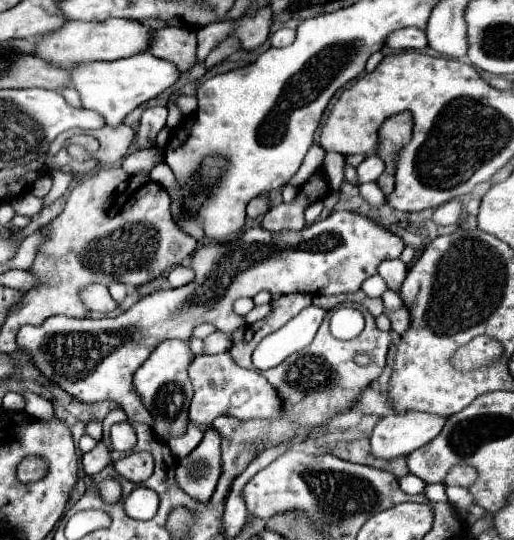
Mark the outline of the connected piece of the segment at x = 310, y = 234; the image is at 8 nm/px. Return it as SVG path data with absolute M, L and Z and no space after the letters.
M332 212L328 218L314 222L302 230L280 230L270 232L260 226L244 230L244 234L234 242L206 242L198 246L192 256L192 268L196 278L180 288L158 290L150 296L140 298L128 312L116 318L66 318L66 316L52 316L42 326L24 326L18 332L18 346L20 350L28 352L38 366L38 370L62 386L68 394L78 398L80 402L94 402L94 400L114 400L120 404L128 416L128 421L115 424L111 428L110 436L114 450L126 452L136 446L136 432L132 428L134 422L142 422L152 426L154 420L146 406L142 404L138 392L134 390L132 376L144 364L144 360L152 354L152 350L168 338L190 338L192 330L198 324L214 324L222 332L234 332L238 322L232 320L232 304L238 298L254 298L258 292L266 290L272 296L284 294L342 294L354 292L362 286L362 282L376 274L376 268L382 260L398 258L404 250L404 242L396 234L388 234L386 228L372 224L366 216L356 216L354 212Z

